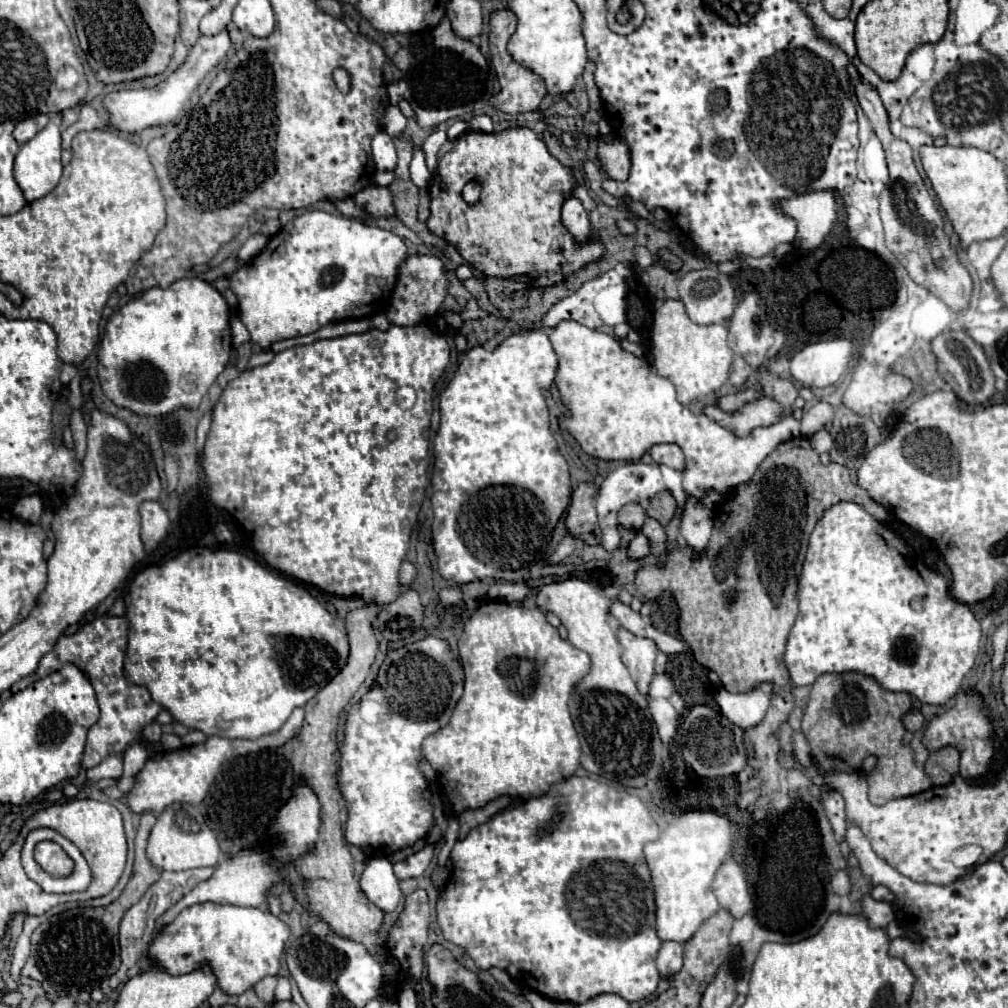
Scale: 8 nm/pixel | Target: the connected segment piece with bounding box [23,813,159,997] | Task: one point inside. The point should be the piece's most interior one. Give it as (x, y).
(74, 951)

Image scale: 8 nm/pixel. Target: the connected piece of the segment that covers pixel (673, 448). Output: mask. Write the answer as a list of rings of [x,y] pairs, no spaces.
[[[655,445],[655,447],[651,447],[649,453],[655,463],[663,463],[677,471],[685,469],[685,455],[677,445]]]

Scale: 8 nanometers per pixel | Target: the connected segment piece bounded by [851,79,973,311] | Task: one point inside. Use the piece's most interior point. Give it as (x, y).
(913, 227)

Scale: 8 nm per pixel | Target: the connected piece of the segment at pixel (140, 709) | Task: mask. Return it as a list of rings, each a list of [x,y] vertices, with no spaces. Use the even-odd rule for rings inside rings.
[[[101,615],[101,617],[93,619],[91,623],[85,623],[77,633],[73,633],[69,637],[61,637],[57,641],[57,645],[53,647],[53,651],[49,651],[41,659],[39,669],[33,675],[23,677],[21,681],[17,681],[11,687],[13,693],[23,691],[31,683],[59,671],[61,665],[65,665],[65,663],[73,663],[75,667],[79,667],[83,673],[89,675],[89,681],[97,695],[101,717],[89,729],[87,743],[85,743],[87,747],[85,747],[83,759],[81,759],[83,769],[91,769],[91,767],[99,765],[107,755],[123,753],[129,745],[137,743],[143,727],[149,725],[151,721],[155,721],[157,713],[161,711],[161,705],[151,699],[149,691],[137,687],[123,675],[123,659],[125,659],[125,649],[127,649],[127,627],[129,625],[123,617],[109,617],[109,615]]]

